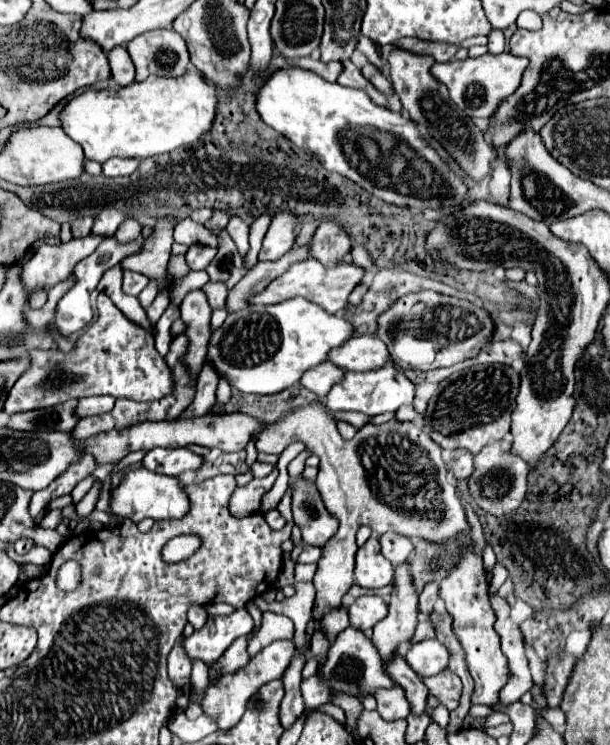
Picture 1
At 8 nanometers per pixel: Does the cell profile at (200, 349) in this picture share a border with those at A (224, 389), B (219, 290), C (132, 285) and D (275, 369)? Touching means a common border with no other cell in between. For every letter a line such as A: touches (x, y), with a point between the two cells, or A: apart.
A: apart
B: touches (207, 298)
C: apart
D: touches (208, 344)

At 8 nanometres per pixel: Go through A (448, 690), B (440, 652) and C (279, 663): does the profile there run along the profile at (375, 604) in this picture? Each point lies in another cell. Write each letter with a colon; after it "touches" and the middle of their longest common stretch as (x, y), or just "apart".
A: apart
B: apart
C: apart

